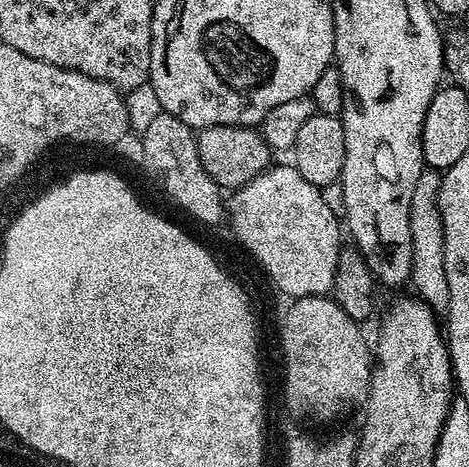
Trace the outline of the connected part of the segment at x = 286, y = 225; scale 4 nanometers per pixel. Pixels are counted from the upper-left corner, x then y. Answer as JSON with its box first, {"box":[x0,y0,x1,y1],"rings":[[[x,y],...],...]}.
{"box":[232,164,344,298],"rings":[[[274,164],[233,191],[232,197],[236,232],[243,234],[242,239],[252,244],[258,258],[267,262],[267,269],[282,282],[290,297],[306,292],[311,298],[321,298],[333,291],[336,264],[344,249],[344,230],[340,218],[325,204],[319,187],[308,184],[293,165]]]}

